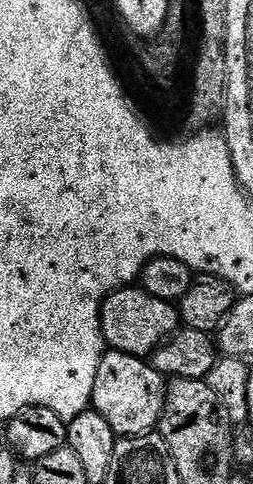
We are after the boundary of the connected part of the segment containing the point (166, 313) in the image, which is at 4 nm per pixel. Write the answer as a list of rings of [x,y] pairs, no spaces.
[[[139,285],[123,286],[114,291],[102,304],[100,313],[105,343],[118,352],[147,359],[177,330],[181,329],[180,311],[173,303],[150,296]]]

